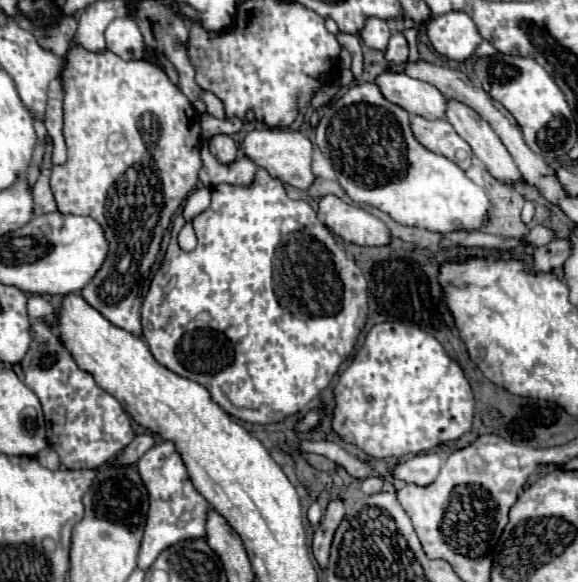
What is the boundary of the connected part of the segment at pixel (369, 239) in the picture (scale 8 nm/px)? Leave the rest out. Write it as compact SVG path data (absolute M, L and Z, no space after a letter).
M334 195L320 199L320 215L324 219L324 225L348 243L380 247L388 245L392 239L384 221L356 205L344 203Z

